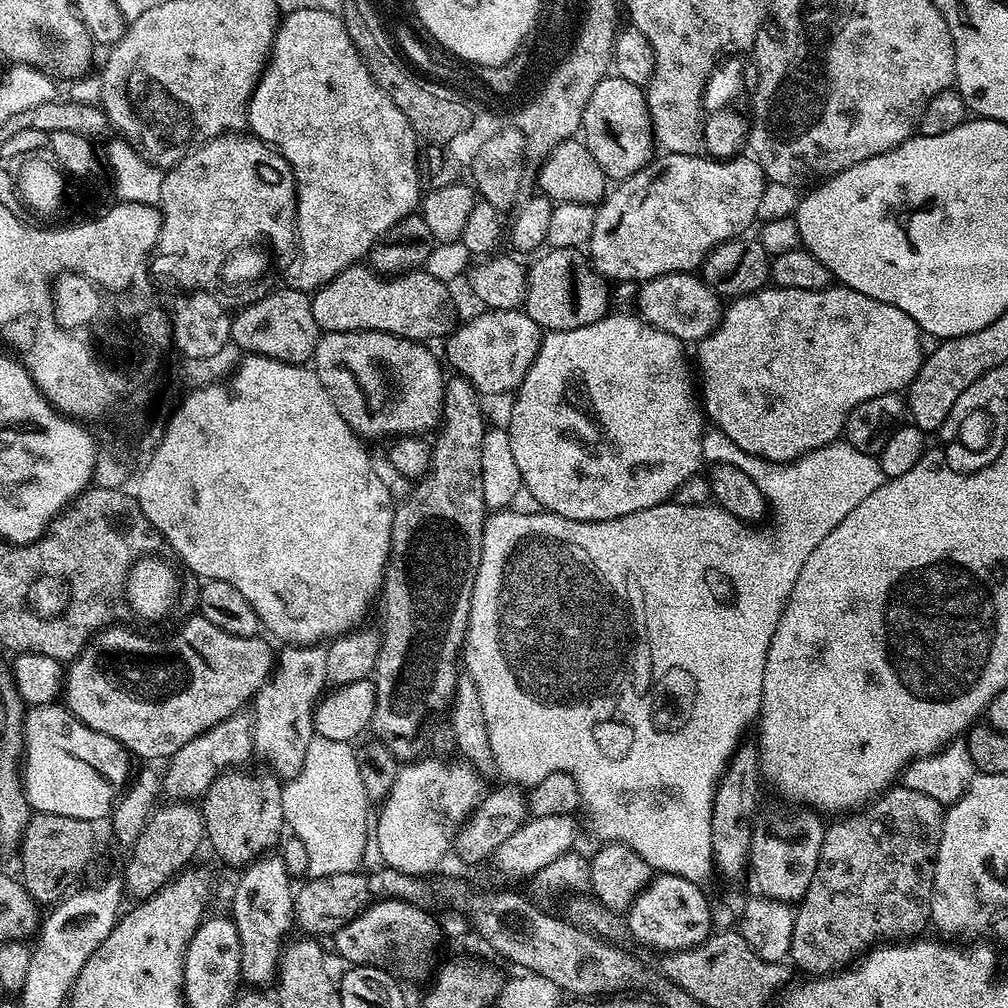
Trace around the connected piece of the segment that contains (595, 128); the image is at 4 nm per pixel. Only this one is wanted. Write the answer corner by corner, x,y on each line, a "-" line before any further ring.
609,74
593,85
588,94
588,100
583,101
582,139
609,181
626,180
652,163
654,137
645,89
634,82
626,82
626,78

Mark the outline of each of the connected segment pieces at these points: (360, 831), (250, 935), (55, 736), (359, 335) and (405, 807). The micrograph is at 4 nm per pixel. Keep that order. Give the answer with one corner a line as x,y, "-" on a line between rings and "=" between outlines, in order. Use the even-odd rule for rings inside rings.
313,736
302,770
281,787
280,793
287,827
306,846
310,857
309,877
346,874
363,865
364,847
370,844
370,801
358,775
352,744
=
265,854
259,860
249,864
239,873
240,881
232,892
232,912
230,918
236,923
238,942
242,942
242,970
240,979
248,986
268,986
277,979
280,955
286,945
288,931
294,928
294,880
288,875
286,866
278,854
=
63,703
38,704
24,714
22,775
28,807
33,812
62,814
99,822
111,813
130,780
130,753
114,738
90,730
=
325,332
316,344
314,371
326,390
326,394
330,396
330,402
338,410
338,414
352,427
352,431
365,441
380,440
383,436
388,436
387,438
420,436
421,434
428,434
424,432
430,431
429,433
431,433
440,424
440,411
442,410
442,402
444,401
444,386
446,383
446,372
440,369
440,364
436,361
435,354
428,348
431,347
427,343
418,340
407,340
389,332
=
417,758
405,763
394,778
388,796
379,805
380,817
374,820
374,848
380,851
385,865
402,874
431,877
432,872
444,860
447,852
451,853
457,832
460,831
469,816
484,802
486,787
481,769
463,758

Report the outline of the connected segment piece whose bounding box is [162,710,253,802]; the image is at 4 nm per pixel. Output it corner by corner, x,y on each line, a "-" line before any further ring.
241,710
235,712
230,718
226,718
222,722
218,722
218,726
214,726
210,730
206,730
202,734
198,734
198,738
190,738
190,742
186,742
186,746
182,746
182,750
178,750
167,761
168,769
162,772
162,788
165,793
168,792
173,801
176,802
196,802
208,793
208,788
223,774
229,771
233,766
240,766
247,756
253,755
252,750
252,716
247,711

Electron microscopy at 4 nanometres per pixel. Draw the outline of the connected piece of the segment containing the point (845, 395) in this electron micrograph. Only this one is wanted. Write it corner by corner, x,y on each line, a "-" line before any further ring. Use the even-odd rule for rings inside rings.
765,286
756,292
751,292
748,296
735,297
729,304
723,309
723,315
716,329
704,340
699,341
694,348
696,349
694,364
698,369
698,396
702,401
702,411
722,434
726,434
726,438
730,438
730,442
734,442
734,446
760,456
772,464
788,464
800,456
805,456
808,452
818,450
827,444
837,443
841,439
850,414
856,407
882,394
903,393
918,374
924,359
920,349
921,331
914,322
914,318
898,310
898,306
890,306
886,302
866,298
866,294
858,294
853,288
829,286
822,290
790,290
789,288

